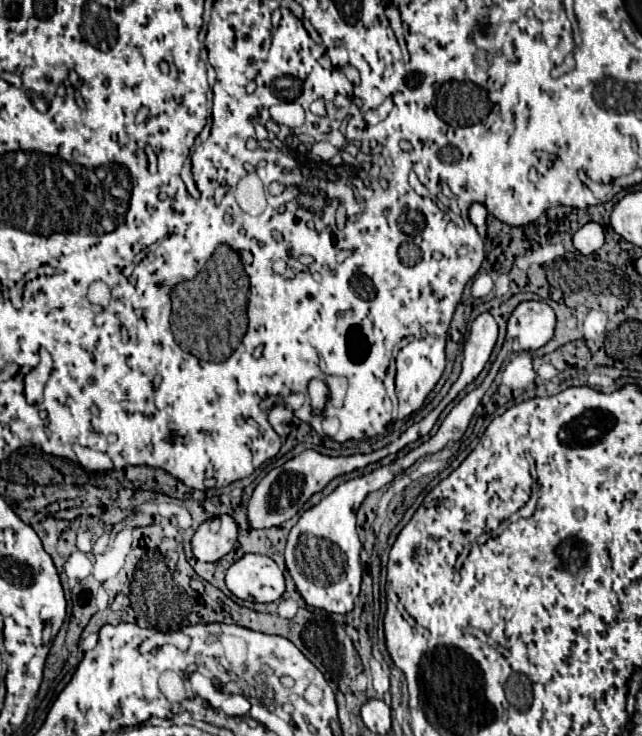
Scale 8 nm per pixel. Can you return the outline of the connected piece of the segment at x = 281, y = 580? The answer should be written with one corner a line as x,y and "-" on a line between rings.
243,555
225,575
227,589
241,601
273,603
285,593
285,577
277,563
265,555

